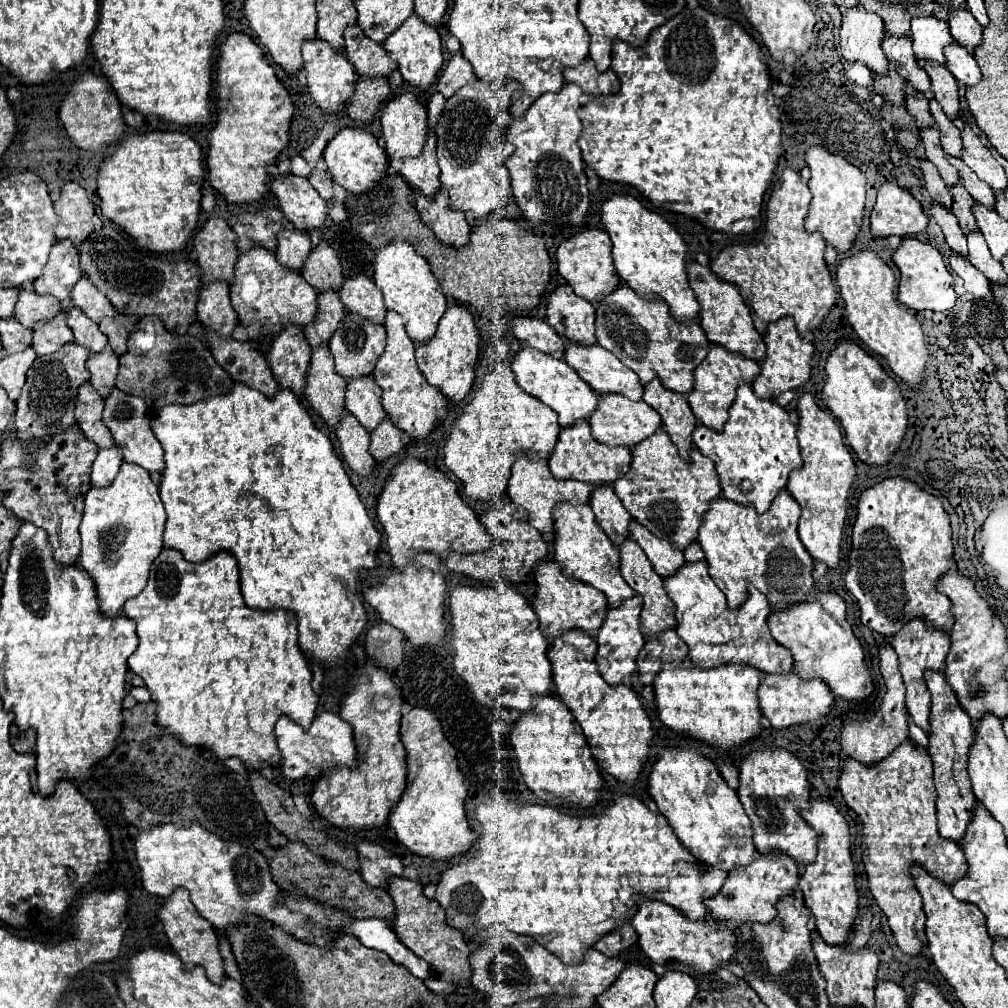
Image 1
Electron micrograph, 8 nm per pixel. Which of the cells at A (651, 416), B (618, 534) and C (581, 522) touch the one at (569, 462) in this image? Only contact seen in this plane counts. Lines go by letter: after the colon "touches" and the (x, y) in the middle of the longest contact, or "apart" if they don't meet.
A: touches (605, 443)
B: touches (603, 484)
C: apart

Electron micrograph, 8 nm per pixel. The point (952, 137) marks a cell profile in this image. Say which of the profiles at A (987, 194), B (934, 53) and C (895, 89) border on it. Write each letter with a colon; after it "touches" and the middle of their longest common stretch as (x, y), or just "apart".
A: touches (953, 155)
B: apart
C: apart

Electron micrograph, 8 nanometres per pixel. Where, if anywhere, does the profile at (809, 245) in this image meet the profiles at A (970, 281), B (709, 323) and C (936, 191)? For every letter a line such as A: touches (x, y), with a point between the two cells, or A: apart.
A: apart
B: touches (740, 295)
C: apart

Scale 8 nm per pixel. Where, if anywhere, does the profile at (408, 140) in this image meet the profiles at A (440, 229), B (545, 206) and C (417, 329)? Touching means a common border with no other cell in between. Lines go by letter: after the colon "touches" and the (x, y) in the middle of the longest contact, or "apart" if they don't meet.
A: apart
B: apart
C: apart

